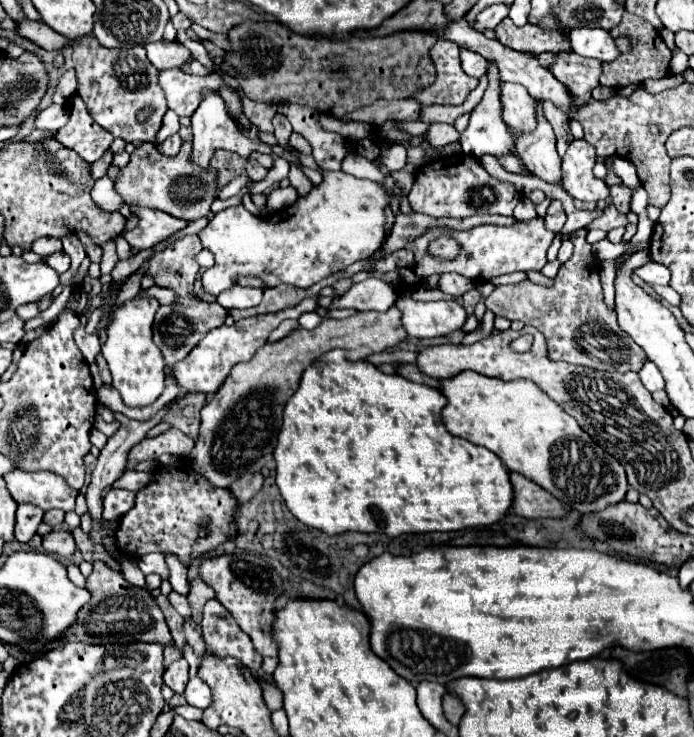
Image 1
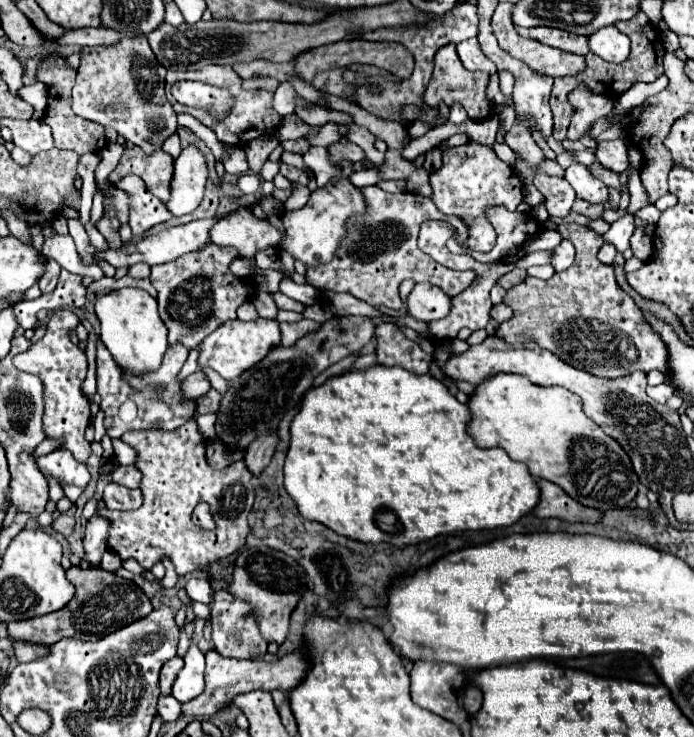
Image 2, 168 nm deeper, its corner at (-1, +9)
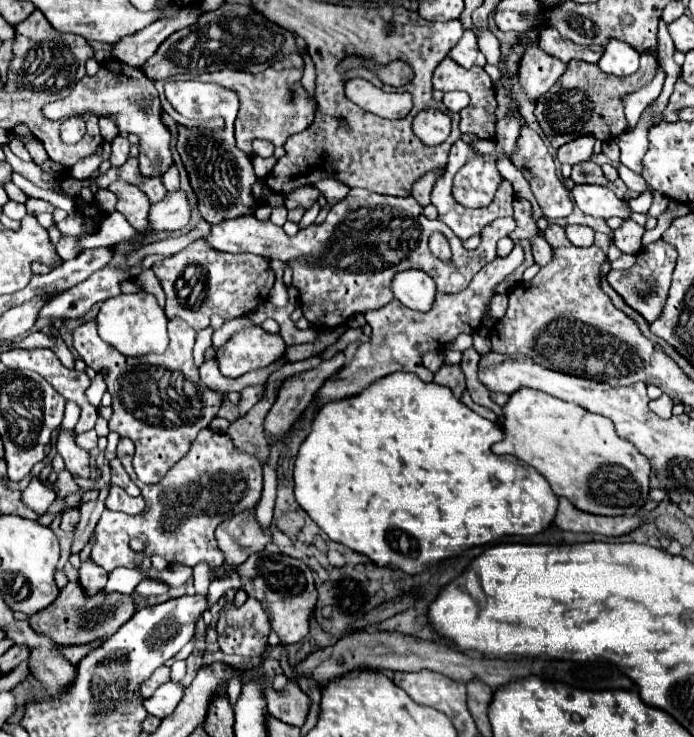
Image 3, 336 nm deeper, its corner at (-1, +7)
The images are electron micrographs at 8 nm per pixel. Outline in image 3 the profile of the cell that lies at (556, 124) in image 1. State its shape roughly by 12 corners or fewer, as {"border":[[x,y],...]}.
{"border":[[641,53],[629,77],[569,61],[535,103],[555,149],[583,135],[627,129],[623,93],[645,87],[657,59]]}

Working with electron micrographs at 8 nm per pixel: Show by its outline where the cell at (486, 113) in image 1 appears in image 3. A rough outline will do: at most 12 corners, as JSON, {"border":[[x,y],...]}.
{"border":[[463,91],[443,95],[443,105],[459,113],[467,103],[469,95]]}

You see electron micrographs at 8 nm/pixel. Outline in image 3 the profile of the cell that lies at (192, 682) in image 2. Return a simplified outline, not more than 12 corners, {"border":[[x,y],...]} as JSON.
{"border":[[165,683],[143,701],[149,715],[165,719],[183,697],[181,683]]}

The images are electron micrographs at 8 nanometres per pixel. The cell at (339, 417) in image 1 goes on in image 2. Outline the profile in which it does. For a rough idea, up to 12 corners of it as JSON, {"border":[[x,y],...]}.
{"border":[[349,369],[283,485],[357,541],[513,525],[535,477],[433,375]]}

